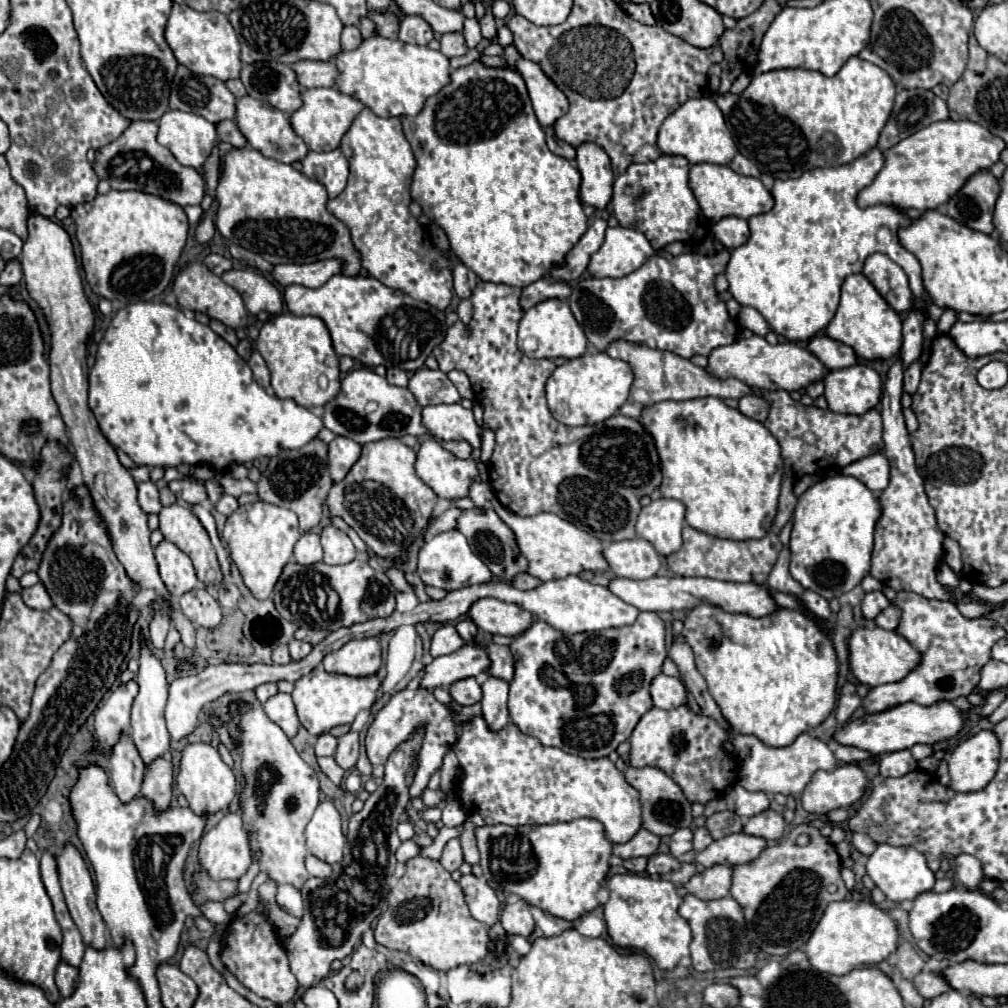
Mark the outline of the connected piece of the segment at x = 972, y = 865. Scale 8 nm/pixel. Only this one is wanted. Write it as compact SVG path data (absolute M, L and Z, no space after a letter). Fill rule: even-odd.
M960 854L954 858L954 864L956 864L956 878L966 888L978 890L980 884L986 880L986 876L982 872L982 864L978 858L974 858L970 854Z

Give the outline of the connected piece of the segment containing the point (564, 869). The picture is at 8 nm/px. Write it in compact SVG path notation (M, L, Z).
M578 818L566 824L546 824L546 826L476 826L476 844L480 850L482 876L494 890L504 890L526 900L552 916L564 920L576 920L598 906L596 892L608 874L608 858L612 854L612 844L604 836L604 826L592 818Z

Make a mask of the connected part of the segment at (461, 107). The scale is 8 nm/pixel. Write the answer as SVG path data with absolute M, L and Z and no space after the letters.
M474 60L468 66L456 68L450 72L450 84L446 84L446 88L442 88L442 92L436 92L434 96L430 96L430 100L426 100L426 104L424 104L422 112L418 112L418 116L400 116L400 120L402 120L406 140L410 142L412 152L416 156L416 170L414 170L412 188L410 188L412 200L418 202L422 206L422 212L446 232L450 248L458 256L458 260L466 268L476 272L482 280L494 282L494 284L508 284L508 286L524 288L524 286L540 280L552 268L552 264L562 264L566 252L572 250L572 246L586 232L588 218L584 214L584 208L582 208L582 202L578 196L580 172L566 158L556 156L548 150L544 130L540 128L540 124L534 116L526 84L524 84L524 80L516 68L510 68L510 66L490 68L490 66L484 66L480 60Z

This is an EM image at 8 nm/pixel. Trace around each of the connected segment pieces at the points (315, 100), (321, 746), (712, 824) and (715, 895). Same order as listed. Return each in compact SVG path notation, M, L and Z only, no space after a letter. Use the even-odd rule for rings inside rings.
M306 88L302 90L302 106L290 116L290 124L292 130L308 144L310 150L326 152L340 146L342 136L346 134L352 120L362 108L364 106L356 98L346 96L336 88Z
M320 734L318 742L316 742L316 756L334 756L336 754L336 746L338 746L338 738L334 738L332 734Z
M724 810L724 812L716 812L712 816L706 818L706 830L710 832L710 836L714 840L722 838L722 836L728 836L728 834L734 834L734 832L742 832L742 820L738 814L730 812L730 810Z
M716 864L712 868L694 874L684 884L684 888L700 900L718 900L728 896L730 882L732 882L732 868L726 864Z

